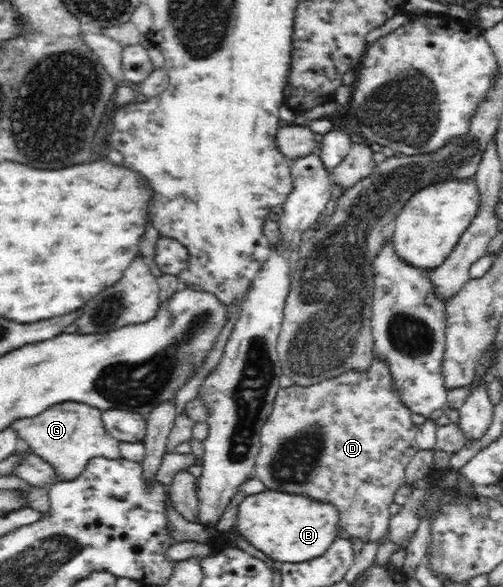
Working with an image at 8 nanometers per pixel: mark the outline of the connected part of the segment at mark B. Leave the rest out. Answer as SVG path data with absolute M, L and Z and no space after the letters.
M265 489L263 492L253 495L246 495L239 504L237 514L237 530L239 534L250 542L257 550L271 556L277 562L299 563L318 558L325 555L325 552L332 546L333 542L340 536L339 526L340 514L337 507L329 502L309 502L309 498L297 498L293 494L283 492L271 492Z

